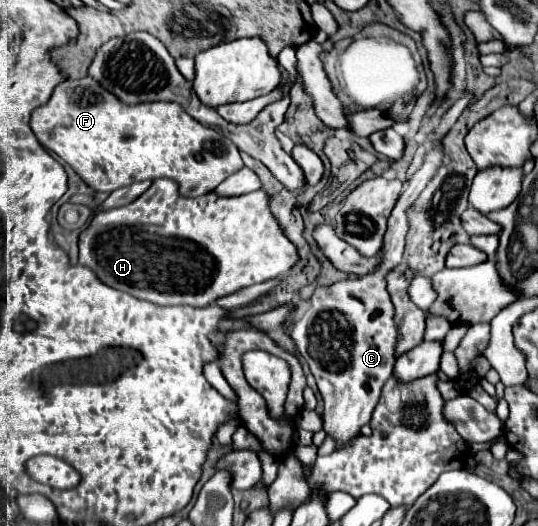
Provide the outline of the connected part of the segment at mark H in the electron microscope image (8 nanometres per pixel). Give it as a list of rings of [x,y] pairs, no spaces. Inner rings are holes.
[[[159,178],[135,202],[97,212],[91,224],[79,234],[81,266],[91,268],[103,284],[153,304],[209,306],[221,296],[285,274],[295,262],[297,250],[283,236],[269,212],[269,196],[263,190],[231,198],[217,196],[215,192],[199,198],[183,198],[173,180]]]

